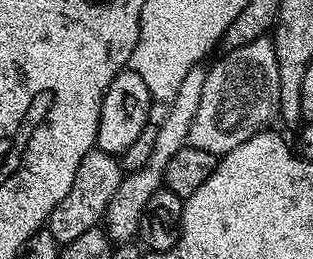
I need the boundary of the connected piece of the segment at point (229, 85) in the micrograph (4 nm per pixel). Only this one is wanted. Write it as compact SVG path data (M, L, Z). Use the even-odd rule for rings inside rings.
M265 36L252 40L242 47L227 49L222 59L207 69L204 80L204 92L200 92L200 109L192 120L192 132L188 132L189 145L200 148L200 152L208 152L221 156L232 152L232 148L240 148L244 140L256 136L271 125L270 121L278 118L280 104L280 71L276 68L276 48L274 39Z

